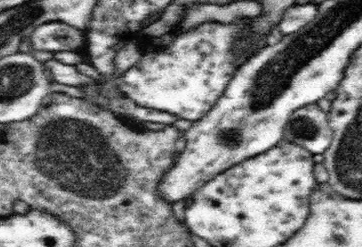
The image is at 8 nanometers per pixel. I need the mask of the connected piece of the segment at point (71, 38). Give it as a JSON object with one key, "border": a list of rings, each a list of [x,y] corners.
{"border":[[[45,22],[36,26],[31,36],[34,50],[45,50],[51,53],[67,53],[82,50],[86,44],[82,28],[68,26],[66,22]]]}

